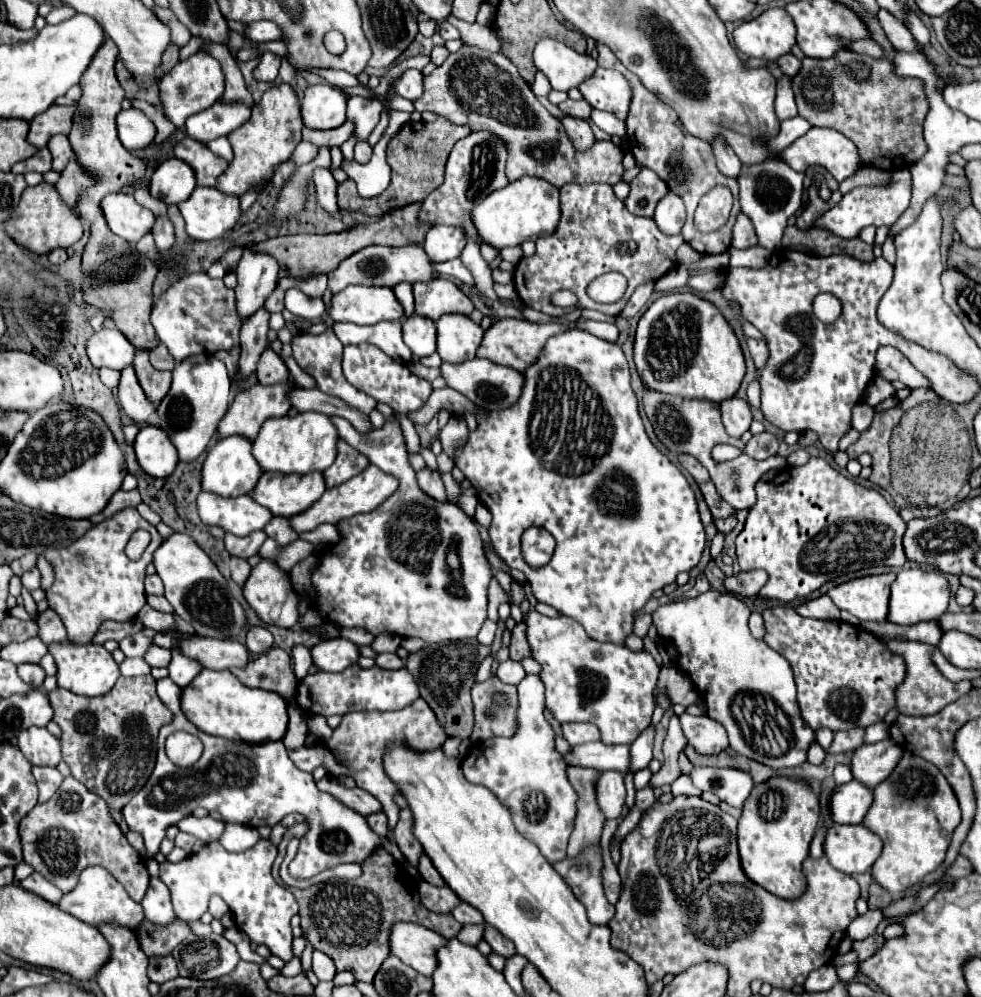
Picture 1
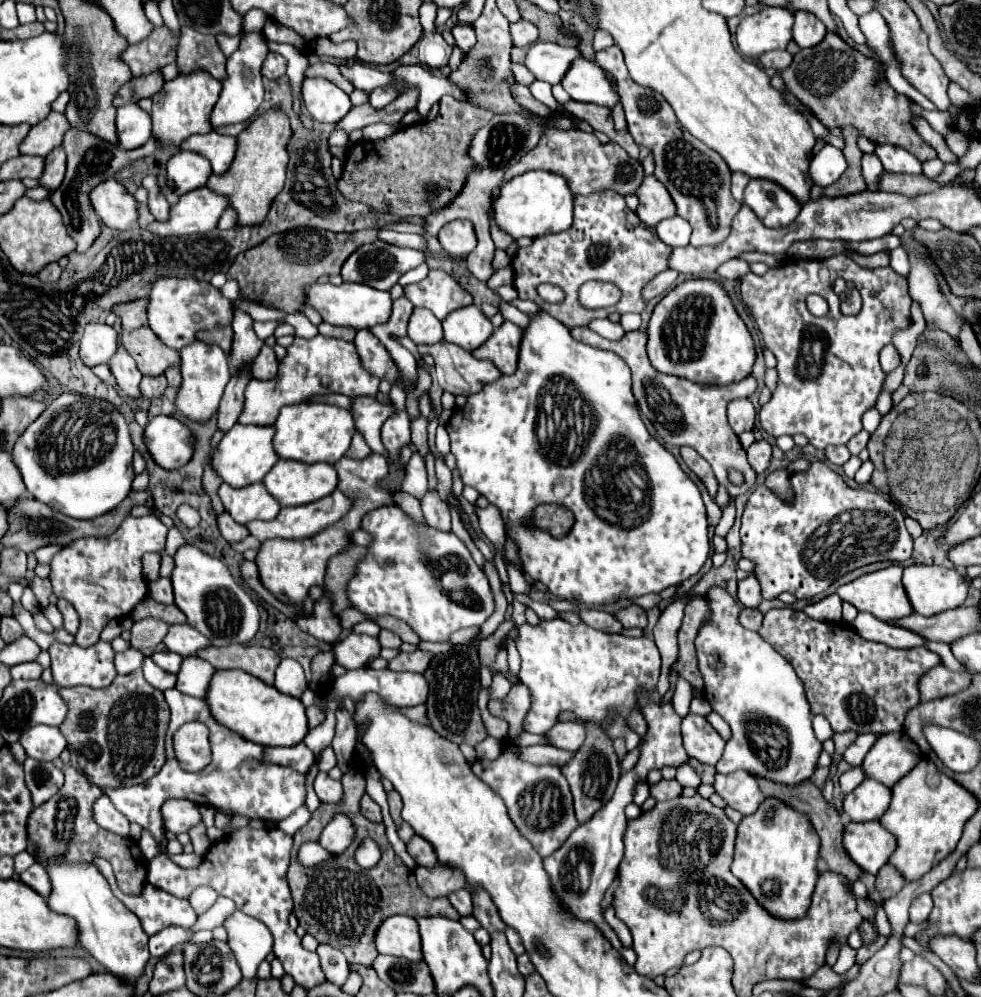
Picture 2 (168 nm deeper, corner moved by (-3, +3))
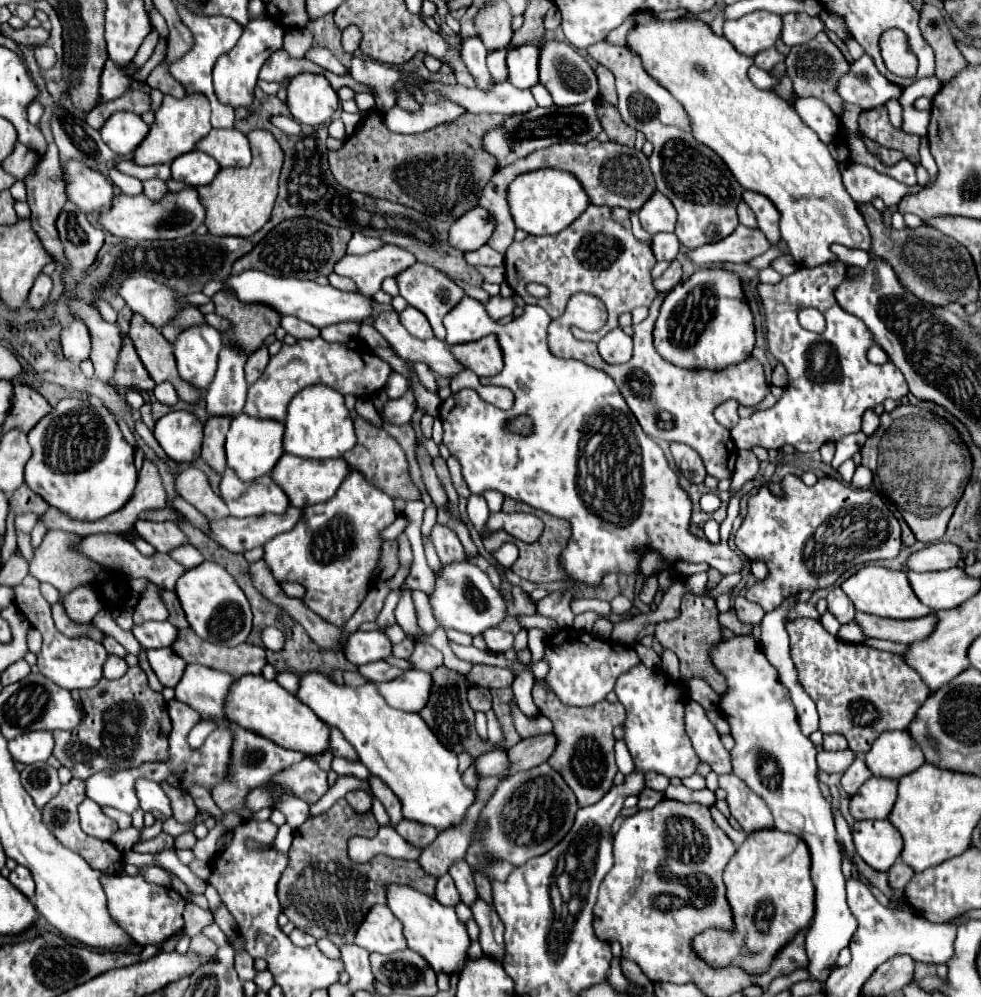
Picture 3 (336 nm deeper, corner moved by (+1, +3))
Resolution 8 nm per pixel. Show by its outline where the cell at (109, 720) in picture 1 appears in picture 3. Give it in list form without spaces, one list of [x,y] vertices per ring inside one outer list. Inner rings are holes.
[[[136,665],[130,667],[124,675],[124,679],[108,681],[102,679],[96,687],[82,689],[80,691],[82,705],[86,709],[86,719],[72,731],[56,731],[54,733],[54,757],[70,769],[72,777],[76,779],[88,779],[96,771],[122,771],[128,767],[138,767],[146,761],[164,761],[168,759],[168,735],[172,731],[168,705],[162,697],[162,693],[154,693],[148,687],[146,673]]]

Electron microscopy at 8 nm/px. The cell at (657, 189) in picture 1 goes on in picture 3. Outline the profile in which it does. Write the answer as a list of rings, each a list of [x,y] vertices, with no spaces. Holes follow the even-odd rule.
[[[656,191],[648,203],[644,203],[644,207],[638,211],[638,219],[642,223],[642,227],[650,233],[672,233],[674,225],[676,225],[676,209],[672,207],[670,199],[664,197],[660,191]]]

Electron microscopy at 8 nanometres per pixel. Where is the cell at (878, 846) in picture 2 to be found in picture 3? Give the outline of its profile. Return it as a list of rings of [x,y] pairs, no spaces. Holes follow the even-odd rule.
[[[856,821],[852,827],[856,853],[876,871],[888,871],[902,851],[902,835],[896,827],[884,821]]]

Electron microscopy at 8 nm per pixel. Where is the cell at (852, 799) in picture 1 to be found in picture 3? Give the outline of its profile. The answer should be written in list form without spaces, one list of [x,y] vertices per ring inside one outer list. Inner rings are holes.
[[[870,777],[850,799],[850,815],[858,819],[888,819],[896,801],[896,779]]]

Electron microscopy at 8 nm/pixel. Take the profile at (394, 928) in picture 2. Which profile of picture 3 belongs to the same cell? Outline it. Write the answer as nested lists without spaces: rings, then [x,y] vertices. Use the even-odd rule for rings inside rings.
[[[384,905],[372,907],[364,923],[360,923],[360,931],[356,931],[356,945],[364,947],[370,953],[390,955],[394,951],[402,951],[406,947],[406,939],[402,933],[402,925],[394,919],[392,911]]]

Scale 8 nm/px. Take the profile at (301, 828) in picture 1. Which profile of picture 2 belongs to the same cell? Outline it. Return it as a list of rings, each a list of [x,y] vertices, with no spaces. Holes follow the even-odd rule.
[[[352,769],[352,771],[344,773],[342,785],[344,785],[344,799],[336,805],[322,803],[312,813],[310,821],[294,833],[294,845],[290,851],[292,857],[290,857],[290,867],[288,867],[288,885],[292,891],[292,899],[294,899],[294,913],[300,921],[300,925],[306,929],[306,933],[314,935],[320,943],[328,943],[328,945],[340,949],[348,957],[350,965],[366,965],[366,967],[370,965],[372,967],[372,963],[378,955],[374,939],[376,939],[376,931],[384,919],[388,919],[392,915],[408,915],[414,919],[446,917],[446,919],[458,921],[460,915],[450,905],[448,899],[426,897],[420,891],[414,873],[396,857],[394,849],[390,847],[386,833],[384,833],[384,825],[372,823],[362,817],[360,799],[364,795],[364,787],[366,787],[364,775],[358,769]],[[336,811],[346,813],[352,819],[352,823],[356,825],[356,839],[354,839],[352,847],[348,847],[334,861],[326,861],[318,867],[310,867],[310,869],[302,867],[296,861],[298,847],[304,841],[318,841],[318,835],[322,833],[322,829],[326,827],[326,823],[330,821],[330,817]],[[366,837],[378,837],[378,847],[382,851],[380,861],[370,869],[360,867],[354,859],[356,847],[360,847],[360,843]]]

